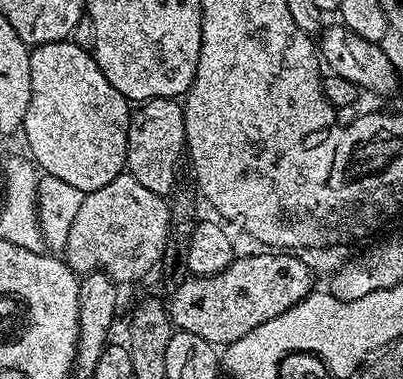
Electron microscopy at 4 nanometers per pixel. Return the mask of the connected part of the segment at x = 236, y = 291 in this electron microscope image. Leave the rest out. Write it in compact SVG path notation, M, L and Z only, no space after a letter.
M262 252L266 254L250 254L247 258L235 257L234 262L219 274L207 278L193 276L182 280L177 289L177 297L169 297L171 308L168 316L177 329L193 332L196 336L204 336L216 348L225 348L230 343L240 340L240 336L248 336L252 328L260 328L272 316L280 316L280 312L288 312L301 298L307 298L315 289L314 274L301 262L301 257L290 252Z

